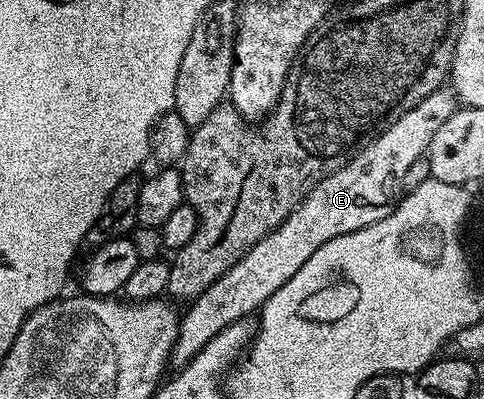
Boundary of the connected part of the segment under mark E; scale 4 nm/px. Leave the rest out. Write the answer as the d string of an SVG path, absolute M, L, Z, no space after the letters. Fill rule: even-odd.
M448 87L438 88L427 94L423 102L411 106L411 110L380 132L339 170L315 185L279 227L255 242L255 246L251 246L251 250L247 250L247 254L243 254L243 258L223 274L223 278L211 282L211 286L207 286L207 290L186 307L189 309L181 316L179 334L173 347L172 367L177 370L184 368L191 357L199 354L199 350L215 338L215 334L235 322L252 317L265 305L267 298L271 298L271 294L275 294L275 290L279 290L279 286L283 286L283 282L287 282L291 274L295 274L295 270L299 270L299 266L303 266L303 262L323 246L323 242L331 242L331 238L363 230L363 226L371 226L387 218L402 191L405 173L417 159L428 153L435 130L439 130L439 126L443 126L458 107L459 101Z

